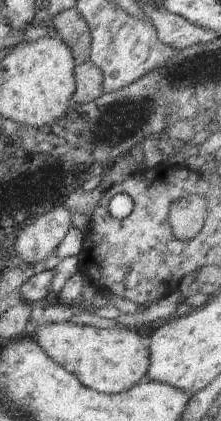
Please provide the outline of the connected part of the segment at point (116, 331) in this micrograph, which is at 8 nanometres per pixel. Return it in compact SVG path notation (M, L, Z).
M51 322L37 326L31 338L53 360L89 389L107 395L118 394L147 379L151 366L146 340L127 327L110 329L80 326L71 322Z

